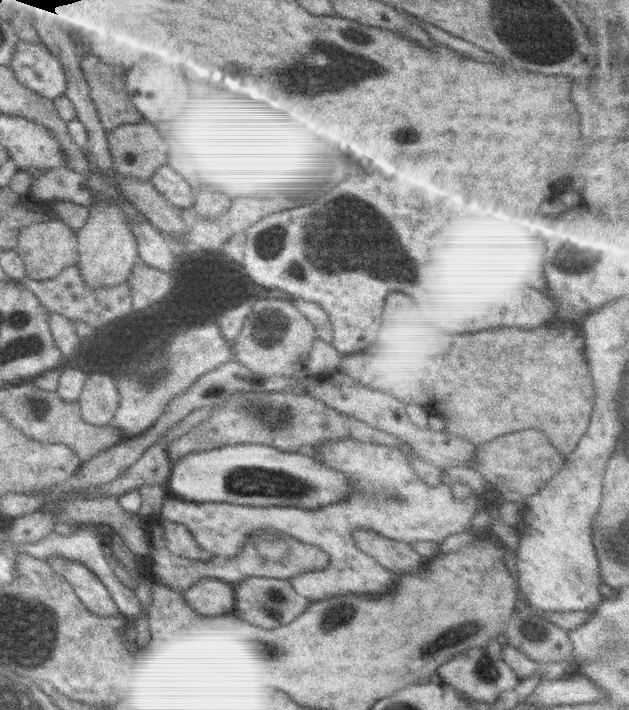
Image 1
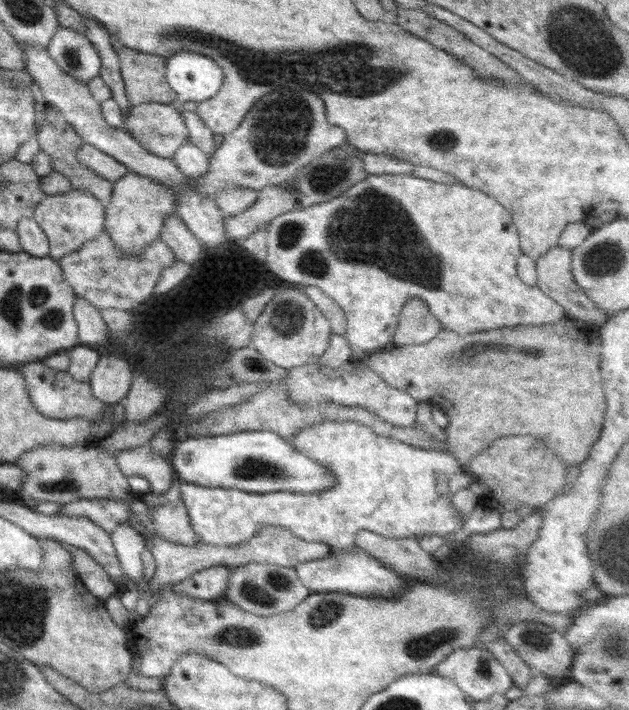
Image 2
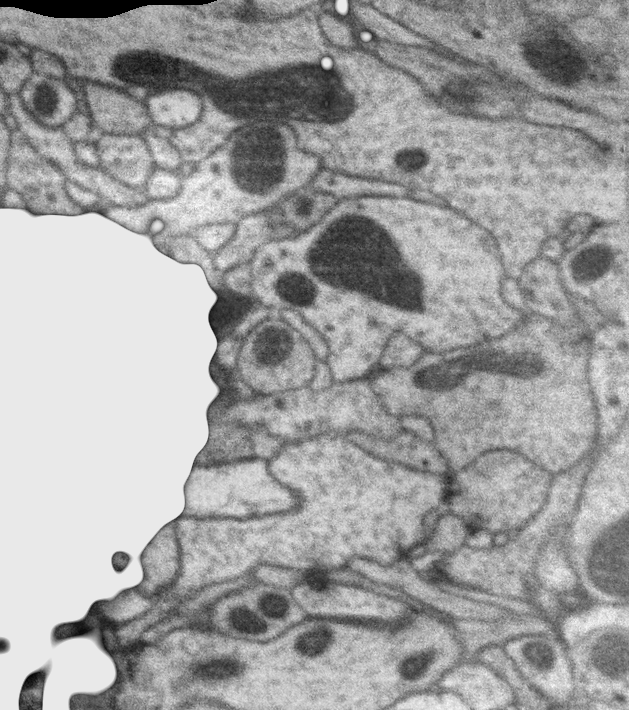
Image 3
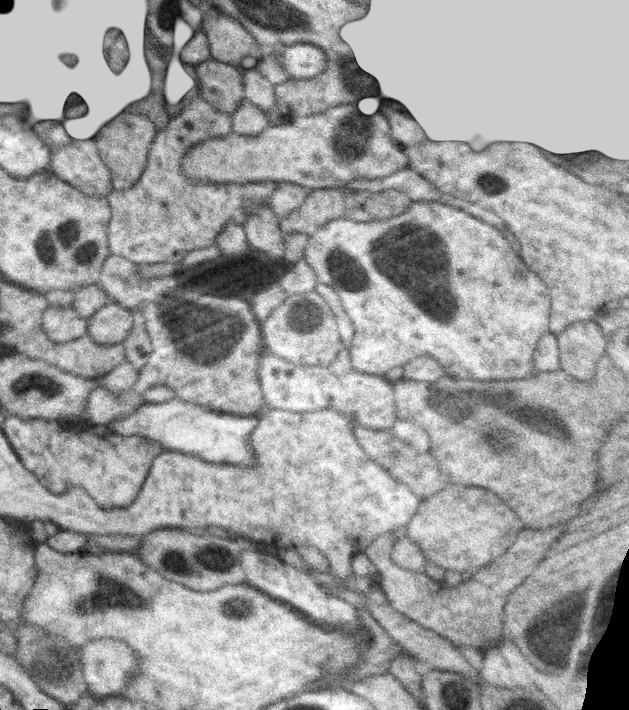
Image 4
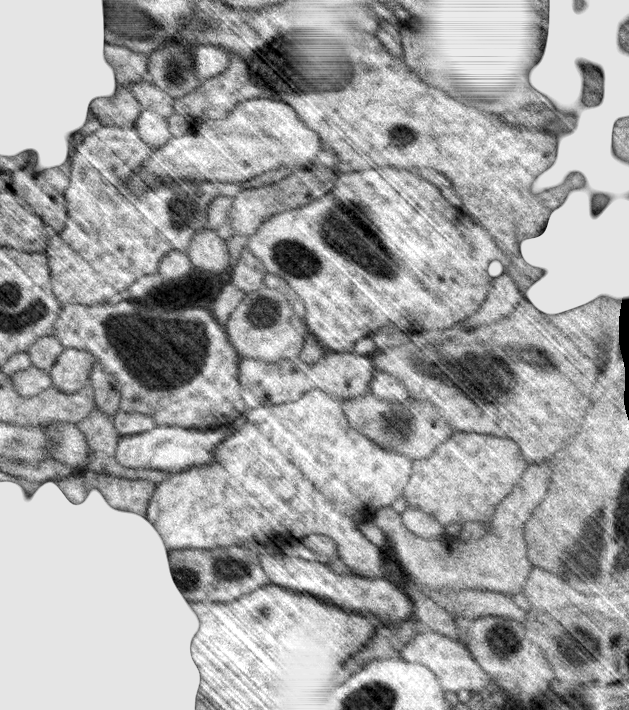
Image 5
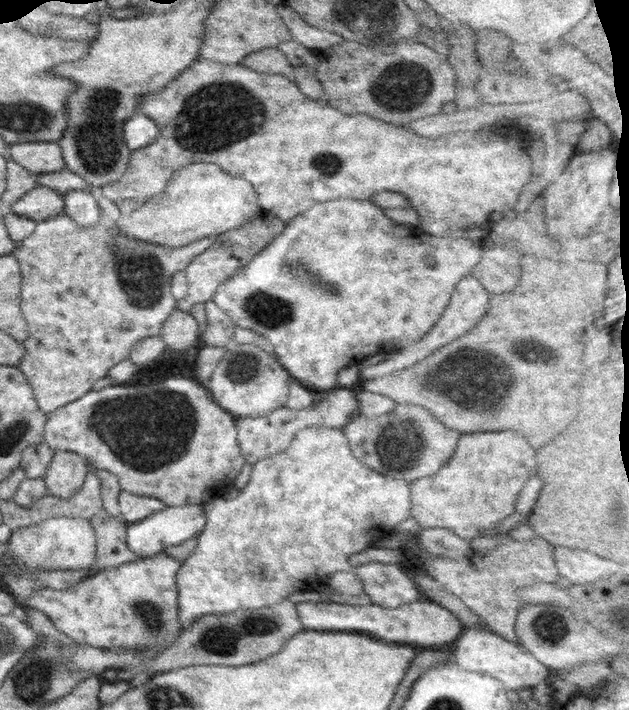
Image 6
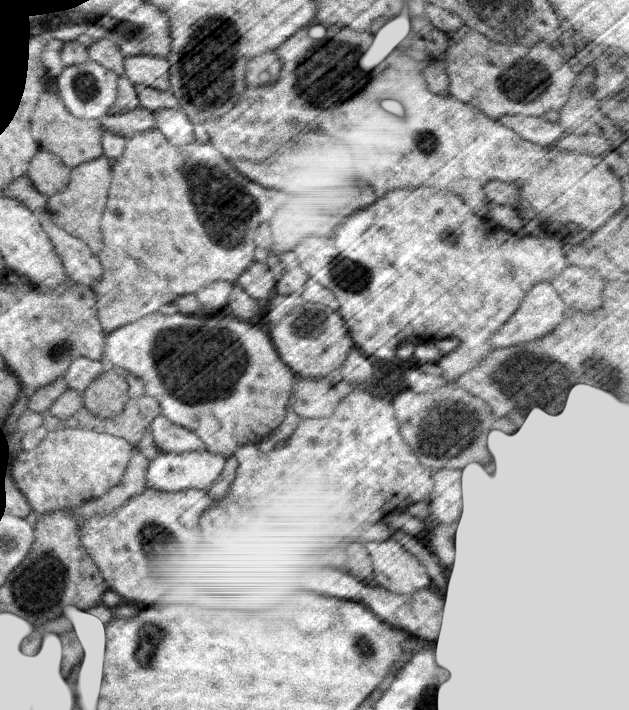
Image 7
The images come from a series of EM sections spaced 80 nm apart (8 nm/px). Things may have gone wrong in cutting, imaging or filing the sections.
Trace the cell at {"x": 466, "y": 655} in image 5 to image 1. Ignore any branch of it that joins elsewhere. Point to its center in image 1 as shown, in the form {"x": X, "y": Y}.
{"x": 474, "y": 671}

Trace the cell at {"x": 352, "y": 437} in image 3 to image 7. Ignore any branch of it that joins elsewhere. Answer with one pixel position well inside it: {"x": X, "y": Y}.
{"x": 450, "y": 428}

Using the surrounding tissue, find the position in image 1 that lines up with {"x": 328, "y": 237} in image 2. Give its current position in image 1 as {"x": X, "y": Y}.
{"x": 309, "y": 246}

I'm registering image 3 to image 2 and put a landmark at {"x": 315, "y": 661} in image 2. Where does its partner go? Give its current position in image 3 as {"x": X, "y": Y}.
{"x": 313, "y": 685}

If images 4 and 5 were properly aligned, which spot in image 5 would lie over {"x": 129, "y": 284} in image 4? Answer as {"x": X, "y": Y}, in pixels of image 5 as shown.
{"x": 81, "y": 324}

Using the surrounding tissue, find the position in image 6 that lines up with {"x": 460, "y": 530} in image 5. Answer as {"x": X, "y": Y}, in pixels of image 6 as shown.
{"x": 481, "y": 532}

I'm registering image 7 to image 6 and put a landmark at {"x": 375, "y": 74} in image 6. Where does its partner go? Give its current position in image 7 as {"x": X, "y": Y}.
{"x": 493, "y": 63}

